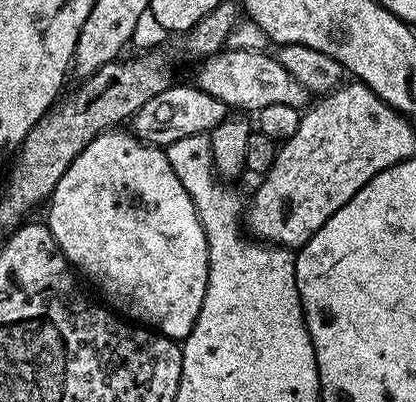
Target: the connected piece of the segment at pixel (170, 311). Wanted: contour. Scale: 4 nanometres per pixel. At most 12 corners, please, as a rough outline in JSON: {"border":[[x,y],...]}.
{"border":[[99,133],[47,202],[60,256],[180,343],[206,235],[167,152]]}

